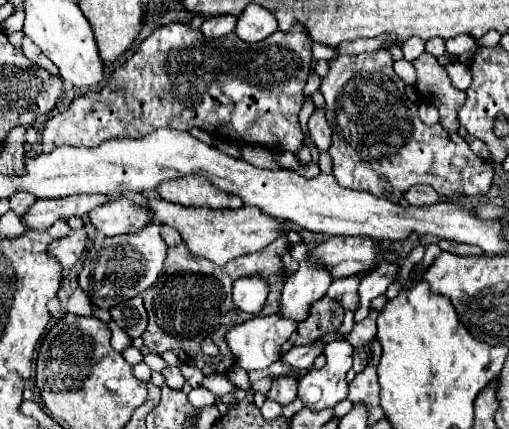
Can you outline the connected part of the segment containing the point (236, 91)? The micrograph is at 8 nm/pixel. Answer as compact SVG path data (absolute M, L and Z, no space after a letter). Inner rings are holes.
M174 22L174 24L166 24L166 26L160 26L156 28L142 44L140 48L136 50L136 54L122 66L118 68L110 82L106 86L94 92L86 92L84 96L76 98L68 110L64 112L58 112L54 116L48 118L46 122L46 128L42 132L42 150L48 154L52 152L54 148L58 146L98 146L100 142L104 140L110 140L110 138L142 138L144 134L150 134L152 130L158 130L158 128L174 128L174 130L192 130L192 128L200 128L200 130L206 130L208 134L212 134L214 138L218 140L232 140L236 144L254 144L254 146L264 146L270 150L280 150L280 152L298 152L304 144L304 134L302 134L302 128L298 124L298 112L302 108L302 88L306 84L306 78L308 78L308 72L310 72L310 66L312 66L312 40L308 38L308 34L304 34L304 28L302 26L292 26L292 30L288 30L288 34L282 34L280 30L274 32L272 36L268 36L266 40L262 42L256 42L256 44L246 44L242 42L236 34L228 34L224 38L218 38L218 40L206 40L198 30L190 30L186 24L180 24L180 22Z

